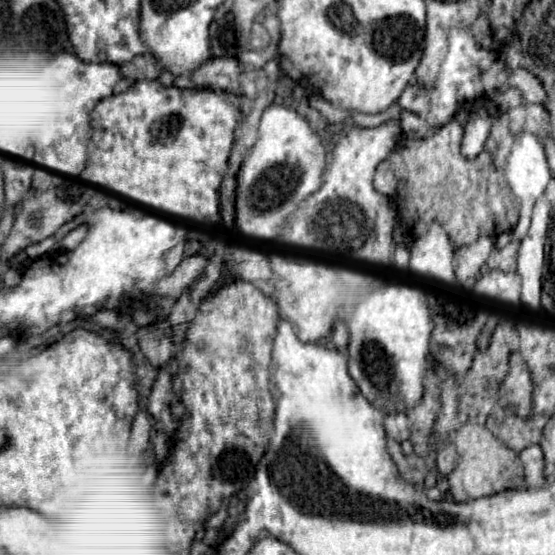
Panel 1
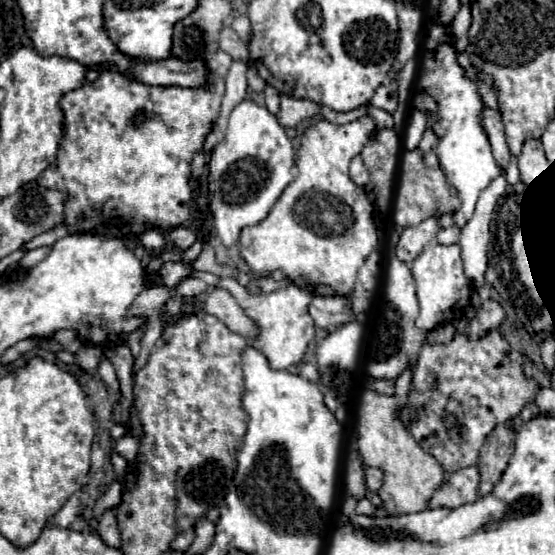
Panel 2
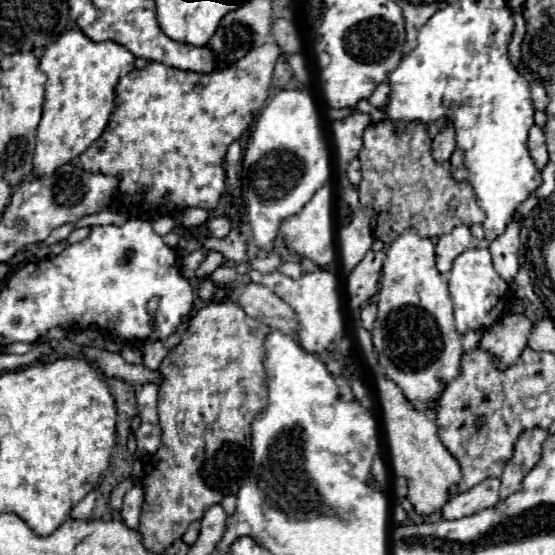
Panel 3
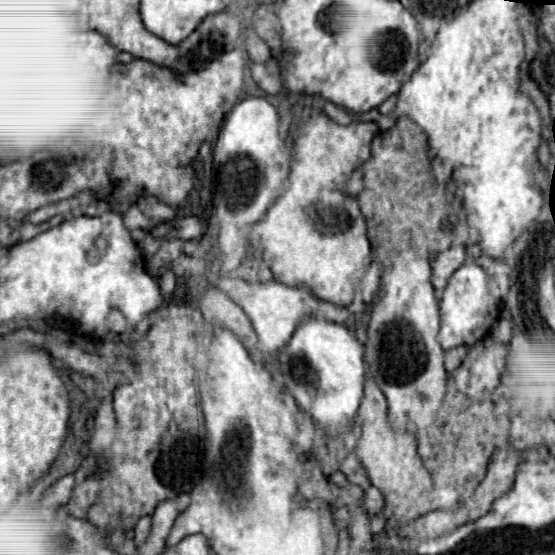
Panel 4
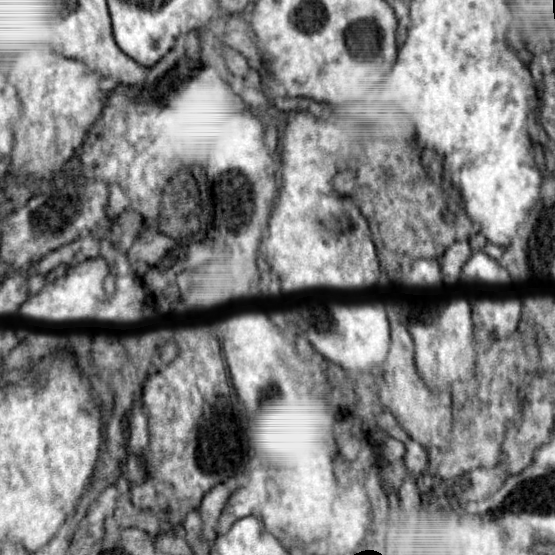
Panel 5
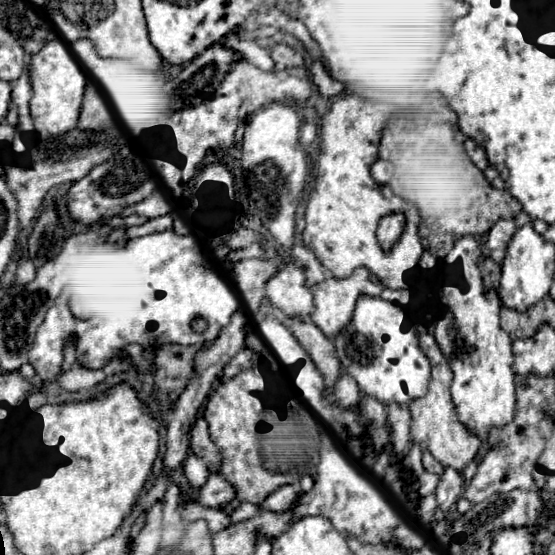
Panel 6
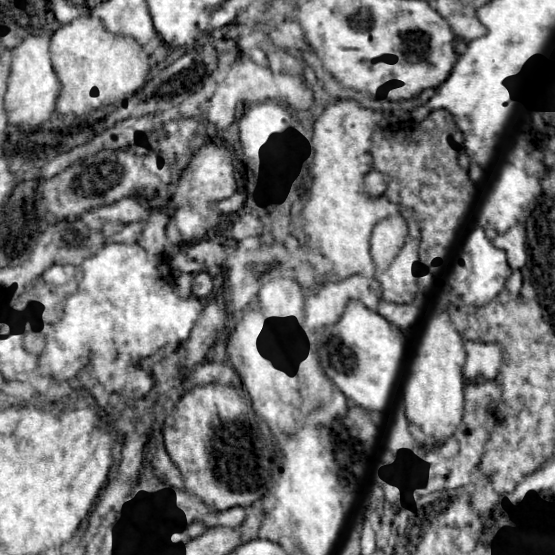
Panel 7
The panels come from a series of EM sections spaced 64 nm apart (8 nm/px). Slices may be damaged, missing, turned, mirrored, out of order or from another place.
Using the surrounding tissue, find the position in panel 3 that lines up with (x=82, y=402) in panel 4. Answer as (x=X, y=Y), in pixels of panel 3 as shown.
(x=126, y=411)

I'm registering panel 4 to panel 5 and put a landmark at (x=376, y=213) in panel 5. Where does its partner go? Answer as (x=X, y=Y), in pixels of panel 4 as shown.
(x=376, y=215)

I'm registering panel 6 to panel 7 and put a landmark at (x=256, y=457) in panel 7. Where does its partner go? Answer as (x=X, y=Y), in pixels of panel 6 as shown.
(x=300, y=437)

